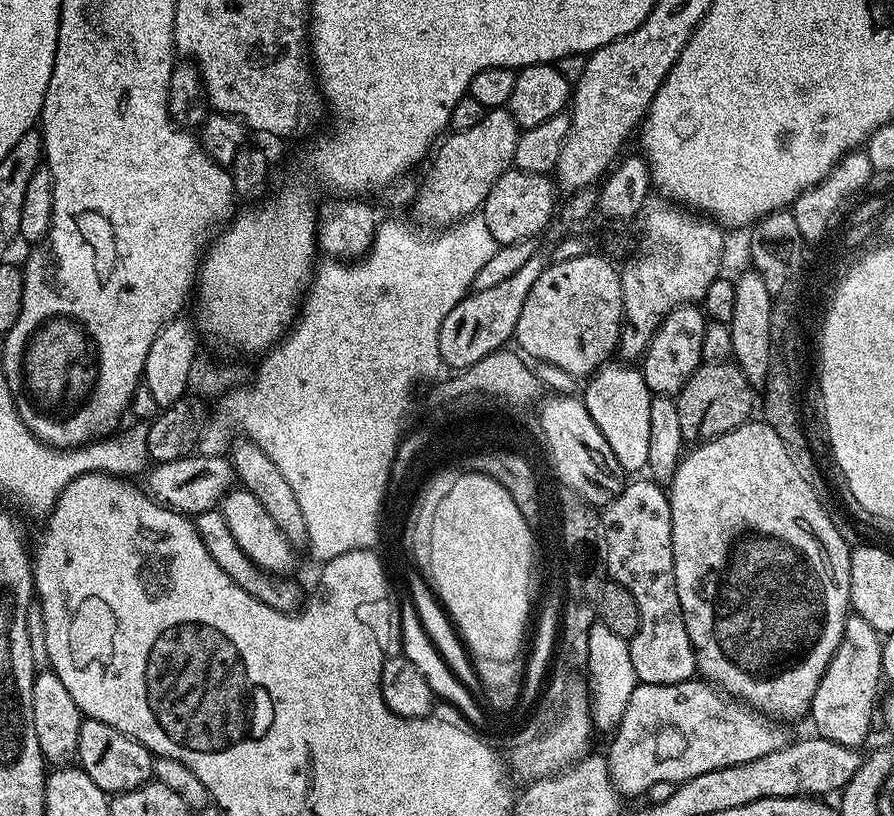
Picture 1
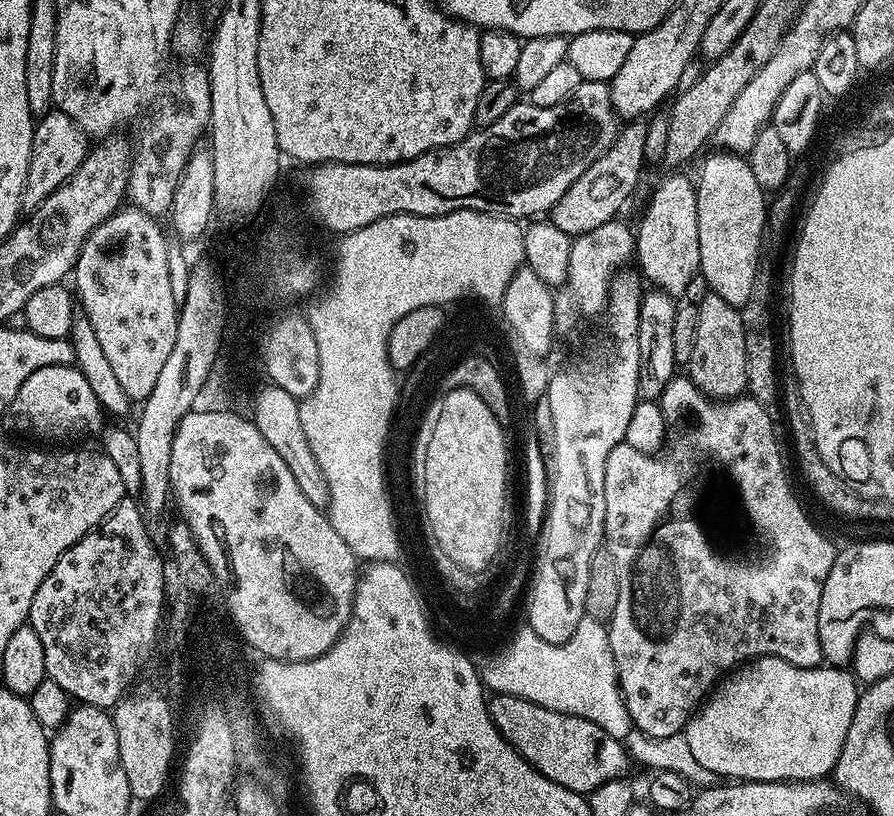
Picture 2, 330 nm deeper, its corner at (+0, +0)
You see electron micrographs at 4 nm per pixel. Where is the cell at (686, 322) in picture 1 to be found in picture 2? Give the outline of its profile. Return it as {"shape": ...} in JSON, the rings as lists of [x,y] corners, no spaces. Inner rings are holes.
{"shape":[[[668,174],[653,192],[652,201],[640,220],[640,229],[635,229],[635,263],[645,281],[653,280],[659,291],[673,298],[683,297],[690,278],[698,275],[700,255],[698,254],[698,202],[693,177]]]}

